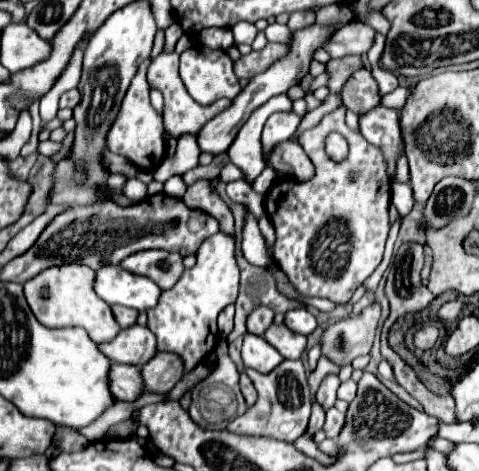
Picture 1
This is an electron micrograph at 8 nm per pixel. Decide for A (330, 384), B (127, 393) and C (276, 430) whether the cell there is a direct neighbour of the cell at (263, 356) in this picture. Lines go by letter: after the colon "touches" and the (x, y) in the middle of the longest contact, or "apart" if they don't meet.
A: apart
B: apart
C: touches (264, 372)

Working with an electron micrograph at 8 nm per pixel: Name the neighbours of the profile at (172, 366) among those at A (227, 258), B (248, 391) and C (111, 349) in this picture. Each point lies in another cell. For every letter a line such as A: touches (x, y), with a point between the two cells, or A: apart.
A: touches (177, 356)
B: apart
C: touches (149, 359)

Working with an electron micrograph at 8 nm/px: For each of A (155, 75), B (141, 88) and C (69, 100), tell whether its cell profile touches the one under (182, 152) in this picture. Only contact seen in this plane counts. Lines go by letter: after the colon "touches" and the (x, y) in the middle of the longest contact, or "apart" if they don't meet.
A: touches (183, 134)
B: touches (158, 165)
C: apart

